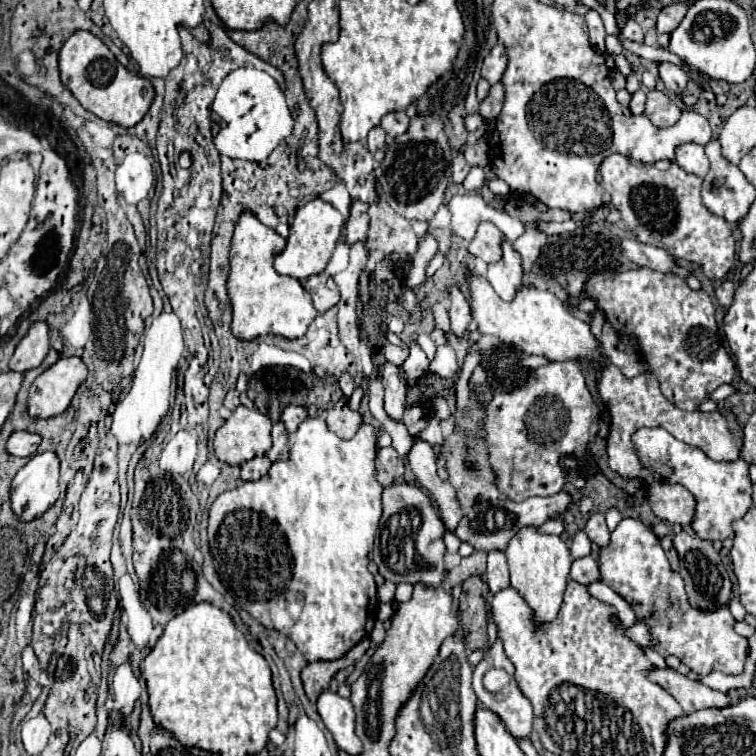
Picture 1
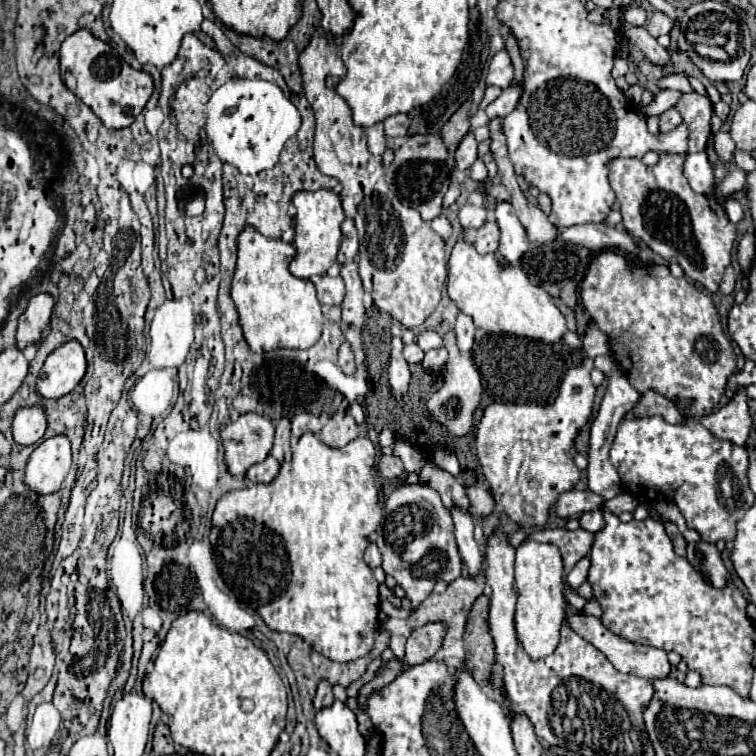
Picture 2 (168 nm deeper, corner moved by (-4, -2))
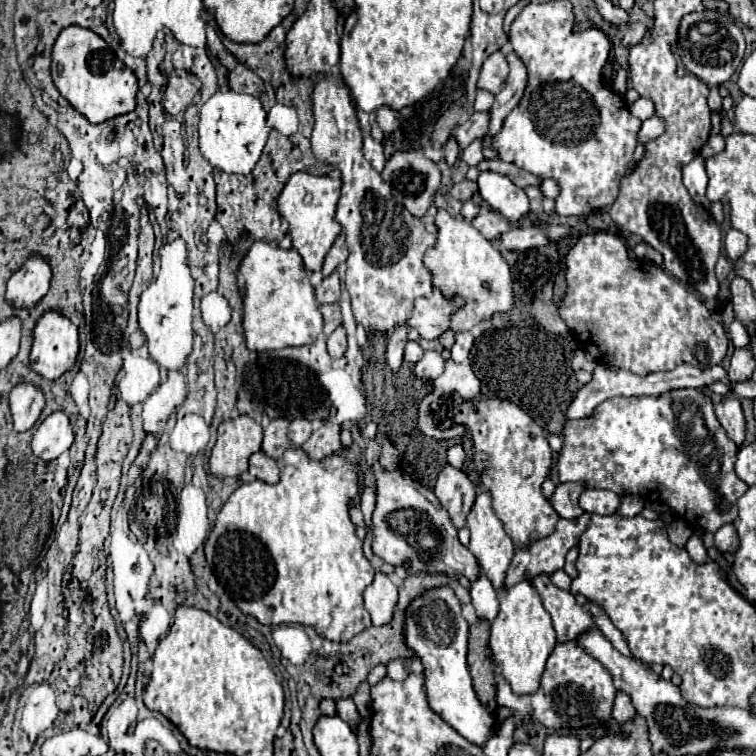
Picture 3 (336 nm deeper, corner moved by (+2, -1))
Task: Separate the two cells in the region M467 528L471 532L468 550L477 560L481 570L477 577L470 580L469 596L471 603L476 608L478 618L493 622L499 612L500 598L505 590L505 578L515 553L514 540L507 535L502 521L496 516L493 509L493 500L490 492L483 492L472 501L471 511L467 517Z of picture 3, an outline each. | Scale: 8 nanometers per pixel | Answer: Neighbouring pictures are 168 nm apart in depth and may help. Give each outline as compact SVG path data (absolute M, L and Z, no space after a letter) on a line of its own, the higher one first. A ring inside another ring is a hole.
M490 492L480 493L472 501L471 511L469 511L467 517L467 528L471 532L470 544L467 546L468 550L477 560L477 564L480 565L480 571L492 582L496 593L503 594L505 578L507 577L508 567L510 567L516 546L514 540L507 535L502 521L494 512Z
M478 571L477 577L470 580L469 596L478 618L493 622L499 612L500 594L496 593L492 582L483 572Z

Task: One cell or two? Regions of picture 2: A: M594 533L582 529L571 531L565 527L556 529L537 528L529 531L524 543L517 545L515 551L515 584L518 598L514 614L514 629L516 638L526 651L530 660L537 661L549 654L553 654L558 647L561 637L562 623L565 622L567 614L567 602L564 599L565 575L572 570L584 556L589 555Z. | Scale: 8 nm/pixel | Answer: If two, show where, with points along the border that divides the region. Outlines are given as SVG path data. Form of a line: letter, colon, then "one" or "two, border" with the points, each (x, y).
A: two, border (524, 543), (531, 540), (552, 543), (559, 551), (564, 575)

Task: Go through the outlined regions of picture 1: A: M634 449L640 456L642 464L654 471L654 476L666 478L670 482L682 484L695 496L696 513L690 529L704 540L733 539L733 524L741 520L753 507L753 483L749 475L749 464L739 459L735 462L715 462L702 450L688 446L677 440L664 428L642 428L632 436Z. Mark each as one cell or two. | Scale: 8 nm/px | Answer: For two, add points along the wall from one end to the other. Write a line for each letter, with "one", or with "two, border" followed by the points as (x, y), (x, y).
A: one

